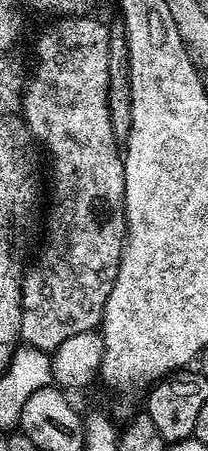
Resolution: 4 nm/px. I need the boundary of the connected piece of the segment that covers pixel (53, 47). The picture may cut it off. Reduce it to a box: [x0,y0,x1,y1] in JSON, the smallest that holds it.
[20,16,125,352]

